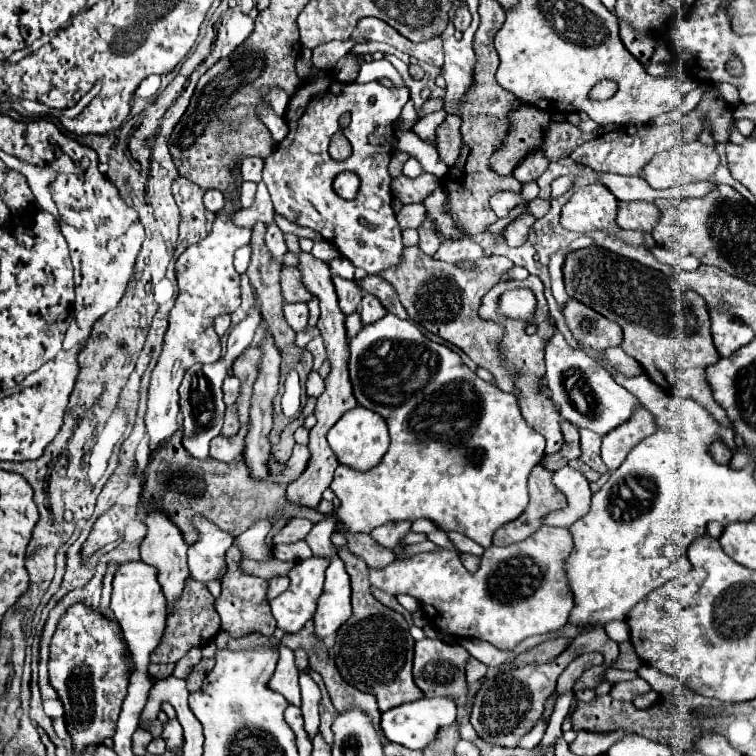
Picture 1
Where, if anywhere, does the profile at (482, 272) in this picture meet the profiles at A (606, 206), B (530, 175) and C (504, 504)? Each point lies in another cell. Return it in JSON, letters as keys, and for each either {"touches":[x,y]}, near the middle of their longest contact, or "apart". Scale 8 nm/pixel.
{"A":"apart","B":"apart","C":{"touches":[504,391]}}

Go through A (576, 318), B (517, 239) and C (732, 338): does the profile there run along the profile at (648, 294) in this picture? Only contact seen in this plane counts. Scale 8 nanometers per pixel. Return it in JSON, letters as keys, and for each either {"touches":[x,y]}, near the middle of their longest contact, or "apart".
{"A":{"touches":[602,315]},"B":"apart","C":{"touches":[711,335]}}

